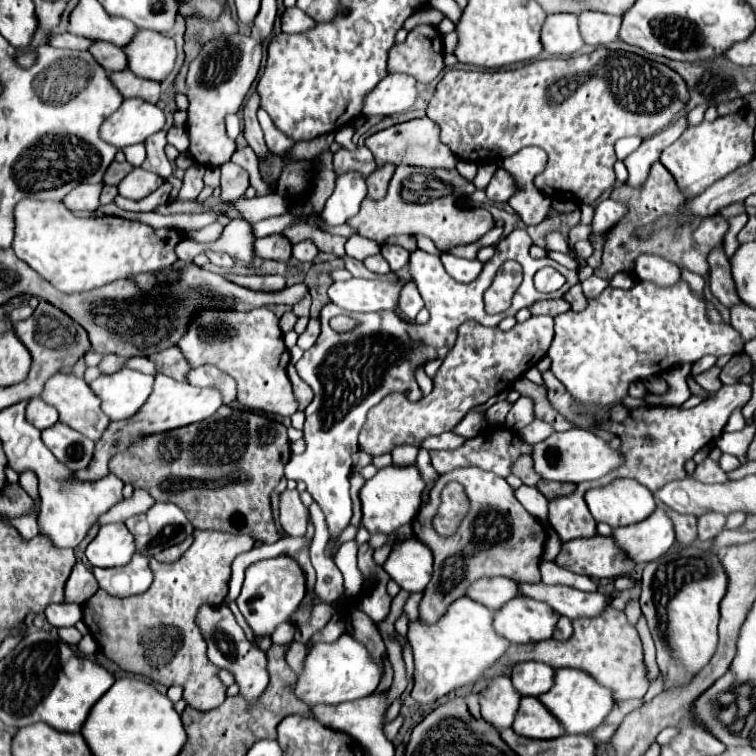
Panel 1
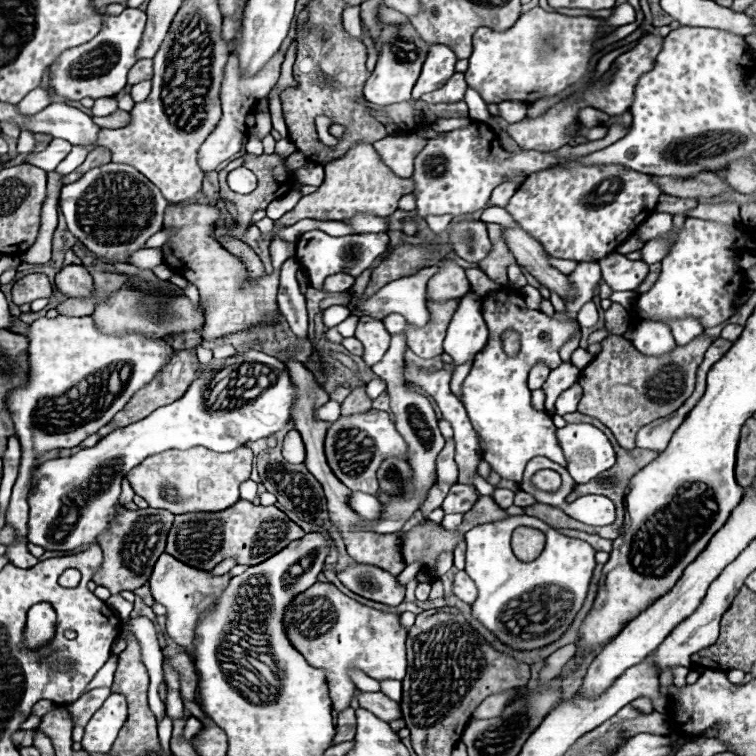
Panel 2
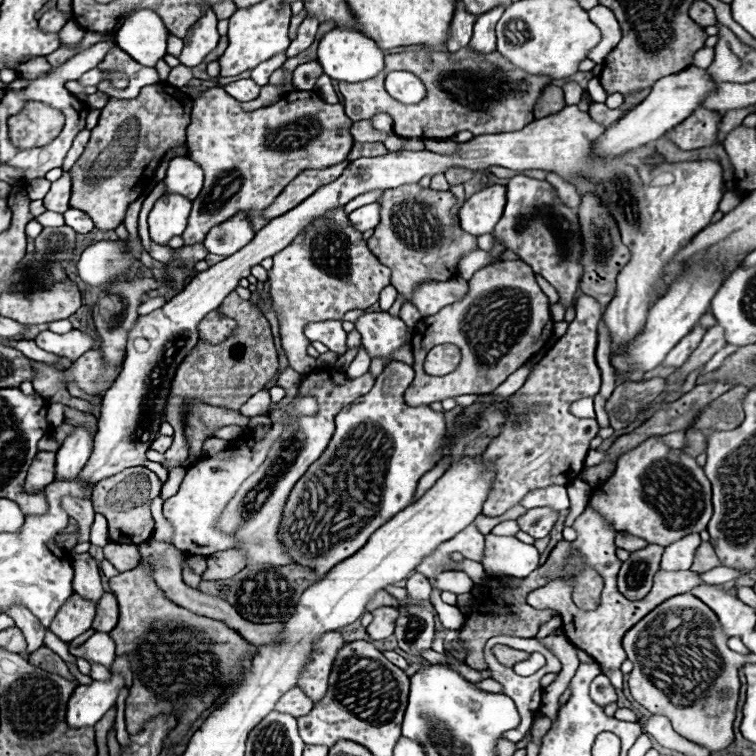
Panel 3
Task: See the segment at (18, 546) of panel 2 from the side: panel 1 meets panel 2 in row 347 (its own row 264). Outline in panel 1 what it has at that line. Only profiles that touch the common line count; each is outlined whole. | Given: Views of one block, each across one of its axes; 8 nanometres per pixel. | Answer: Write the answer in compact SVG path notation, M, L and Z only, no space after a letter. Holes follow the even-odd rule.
M22 200L14 210L16 236L12 250L32 266L56 290L72 294L100 288L112 280L122 280L138 272L170 268L178 258L174 246L182 232L174 228L154 230L148 224L118 216L78 218L62 202Z

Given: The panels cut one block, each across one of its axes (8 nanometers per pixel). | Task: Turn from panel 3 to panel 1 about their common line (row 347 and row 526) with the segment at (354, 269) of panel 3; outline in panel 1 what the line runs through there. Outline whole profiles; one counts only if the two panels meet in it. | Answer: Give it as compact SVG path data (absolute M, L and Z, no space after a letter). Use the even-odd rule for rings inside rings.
M298 490L280 494L280 524L288 536L304 536L308 528L308 508L302 504Z

